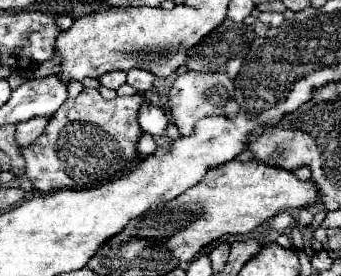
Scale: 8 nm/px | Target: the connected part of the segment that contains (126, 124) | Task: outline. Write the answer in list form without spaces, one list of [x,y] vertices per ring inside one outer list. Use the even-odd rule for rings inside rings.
[[[85,88],[75,100],[69,98],[63,102],[35,144],[21,148],[27,162],[25,174],[37,190],[55,192],[63,188],[97,188],[131,172],[139,164],[137,142],[143,134],[137,114],[139,108],[149,102],[147,94],[117,96],[109,102],[99,90]]]

